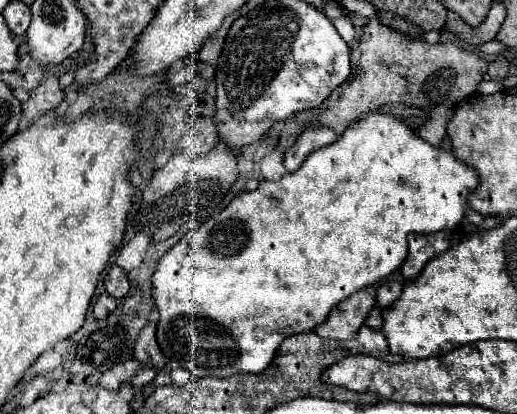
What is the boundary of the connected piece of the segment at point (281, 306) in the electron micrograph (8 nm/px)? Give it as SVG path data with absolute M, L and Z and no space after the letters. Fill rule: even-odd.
M368 113L362 121L358 121L354 127L348 127L344 135L334 141L332 145L326 145L324 149L318 149L308 155L304 165L296 173L286 173L278 183L274 181L260 181L260 185L254 191L244 191L238 197L230 201L230 205L214 215L212 219L204 221L198 229L184 235L178 245L174 245L158 263L156 273L152 277L152 299L154 307L160 313L158 321L158 345L162 353L170 359L182 365L186 371L190 371L192 377L230 377L238 373L258 373L268 367L268 361L276 355L274 351L280 347L280 341L284 337L290 337L292 333L312 331L320 321L326 321L332 305L336 301L378 283L392 271L396 271L408 253L408 233L438 233L442 229L456 227L464 217L464 203L468 193L476 189L478 175L474 169L464 167L464 163L456 161L450 151L436 149L428 145L424 139L416 137L414 131L398 117L384 115L384 113ZM192 317L204 317L214 321L216 325L192 325Z

